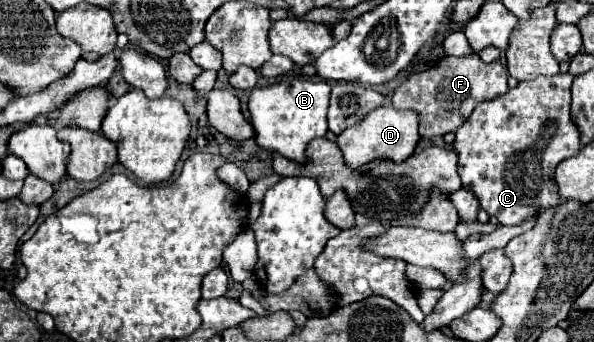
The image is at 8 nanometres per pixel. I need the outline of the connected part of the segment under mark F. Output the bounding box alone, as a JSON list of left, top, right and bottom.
[392,53,508,139]

